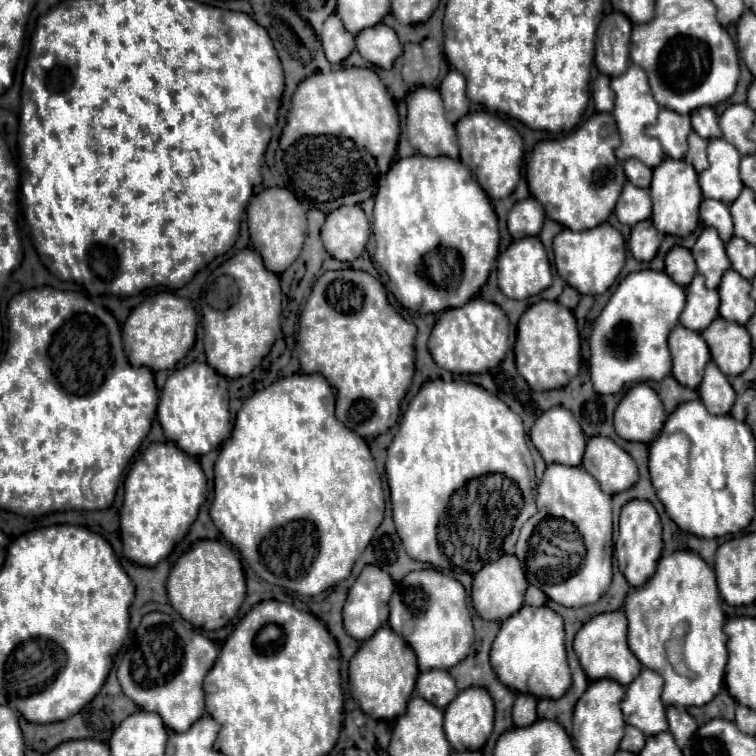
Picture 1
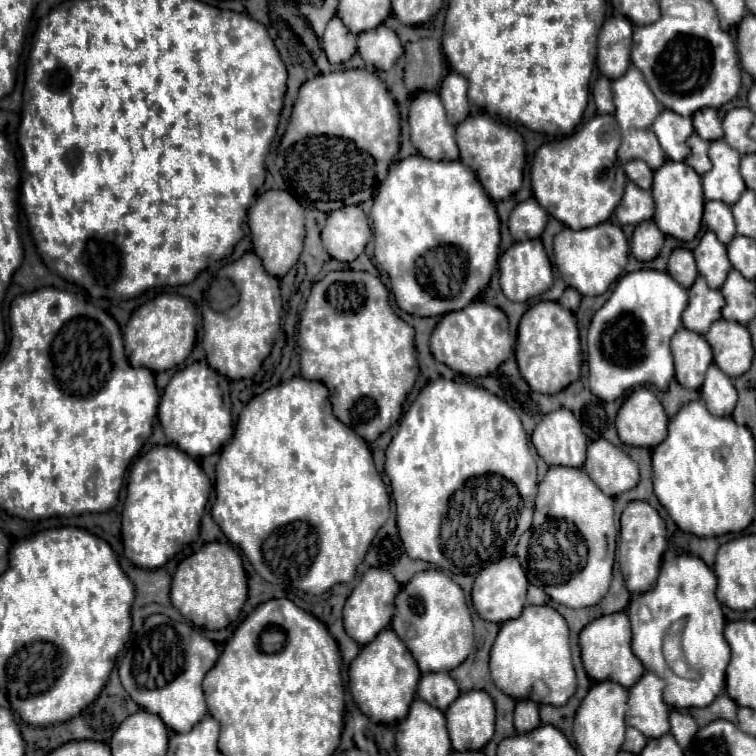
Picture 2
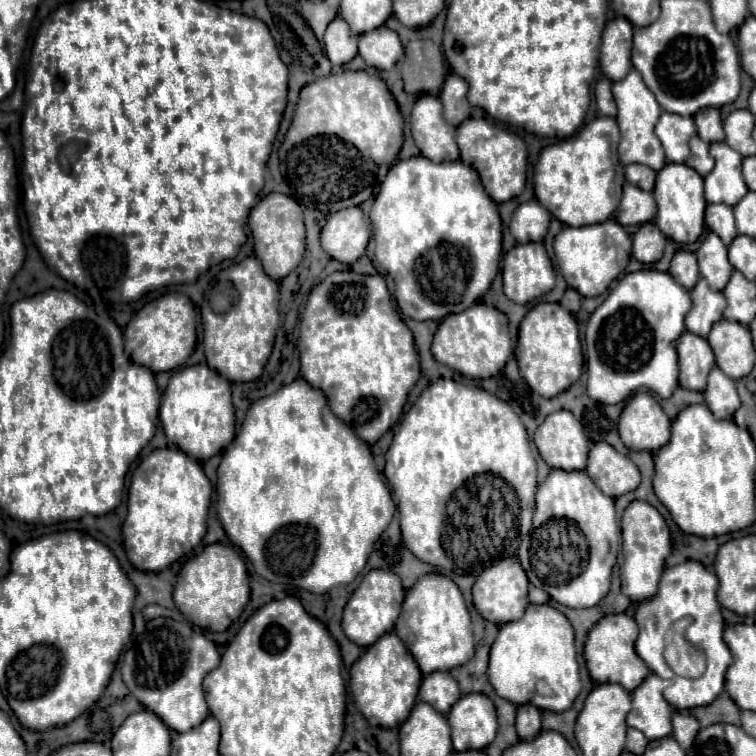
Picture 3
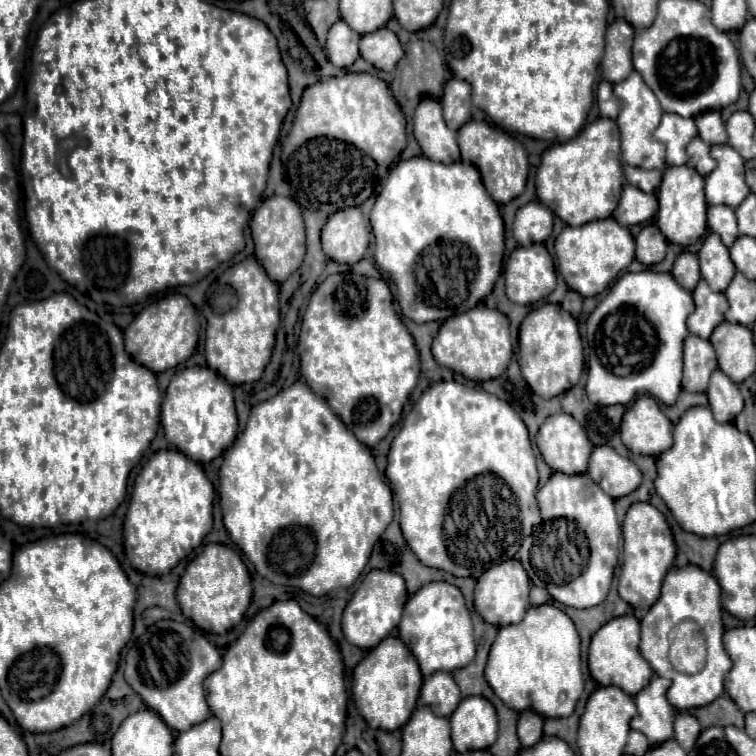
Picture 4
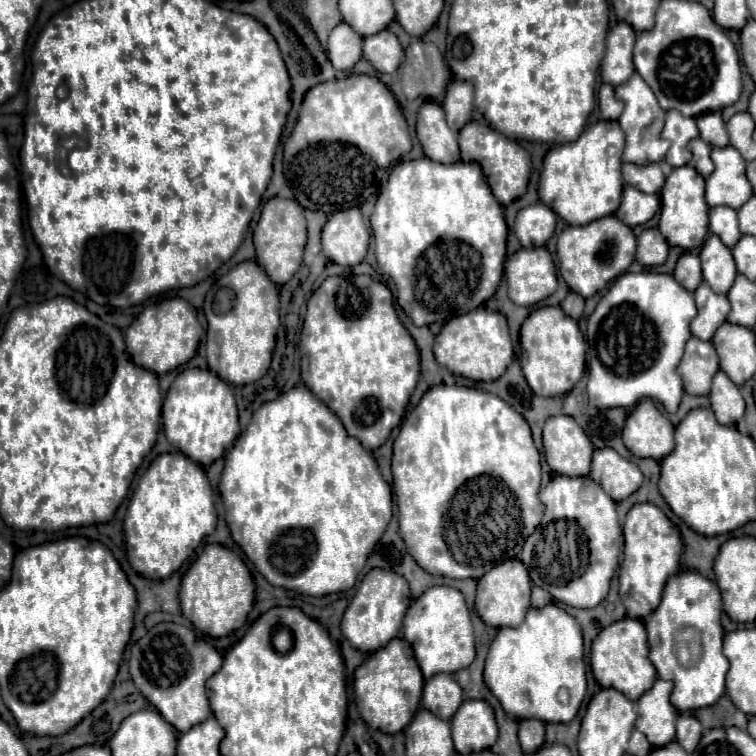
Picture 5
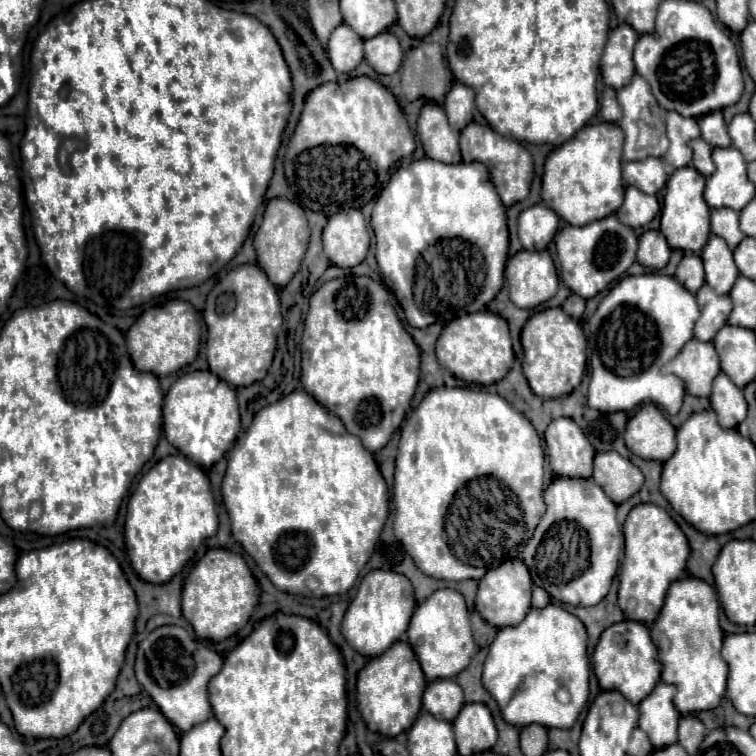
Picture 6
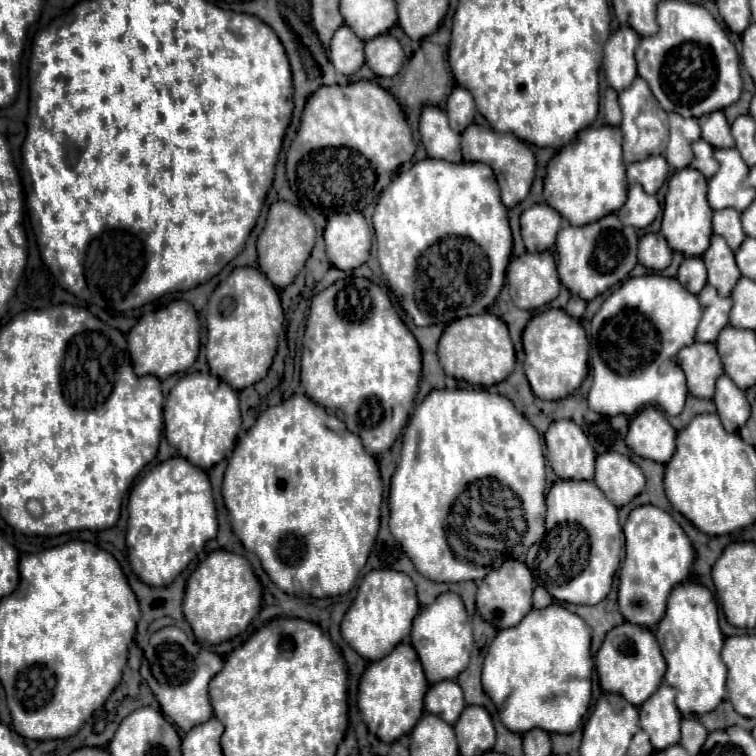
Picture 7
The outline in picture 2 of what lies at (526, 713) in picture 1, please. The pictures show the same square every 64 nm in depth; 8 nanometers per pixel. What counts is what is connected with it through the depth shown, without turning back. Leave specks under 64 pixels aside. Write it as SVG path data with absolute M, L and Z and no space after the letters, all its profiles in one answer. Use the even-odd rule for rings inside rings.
M518 700L516 702L516 710L514 710L514 726L518 734L526 734L534 728L540 726L540 718L538 718L538 704L532 700Z

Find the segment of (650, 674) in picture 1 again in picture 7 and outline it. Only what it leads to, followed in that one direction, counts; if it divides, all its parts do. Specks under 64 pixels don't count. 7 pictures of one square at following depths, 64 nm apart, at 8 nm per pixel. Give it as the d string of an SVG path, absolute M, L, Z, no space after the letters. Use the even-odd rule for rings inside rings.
M662 684L654 696L640 706L640 726L648 732L656 750L678 744L680 740L680 712L674 704L676 688Z

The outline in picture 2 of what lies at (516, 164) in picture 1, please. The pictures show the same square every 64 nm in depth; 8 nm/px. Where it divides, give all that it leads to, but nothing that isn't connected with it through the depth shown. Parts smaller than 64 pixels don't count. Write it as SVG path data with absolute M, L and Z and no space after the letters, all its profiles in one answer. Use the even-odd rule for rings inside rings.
M488 114L468 116L468 120L456 126L456 142L460 148L460 160L476 172L480 184L484 186L484 190L490 194L492 200L496 202L506 200L520 190L524 178L526 154L524 154L524 138L514 128L494 120Z

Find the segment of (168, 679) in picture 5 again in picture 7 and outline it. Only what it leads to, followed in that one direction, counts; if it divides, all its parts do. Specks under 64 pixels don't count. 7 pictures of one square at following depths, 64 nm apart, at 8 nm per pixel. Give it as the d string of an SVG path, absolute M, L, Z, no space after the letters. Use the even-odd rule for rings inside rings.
M168 626L152 634L148 648L144 650L144 662L140 666L142 678L156 694L162 712L176 722L178 728L188 732L196 724L212 718L212 706L208 700L208 682L216 672L222 670L222 658L214 652L202 650L198 644L176 628Z

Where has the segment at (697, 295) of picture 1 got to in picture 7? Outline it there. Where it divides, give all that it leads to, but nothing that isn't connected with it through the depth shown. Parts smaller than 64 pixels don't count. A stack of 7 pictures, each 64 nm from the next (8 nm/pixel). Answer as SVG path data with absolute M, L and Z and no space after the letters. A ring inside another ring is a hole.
M704 286L704 292L698 294L702 306L702 320L698 324L696 340L698 342L714 342L718 334L728 326L728 314L732 308L730 298L722 298L716 288Z

